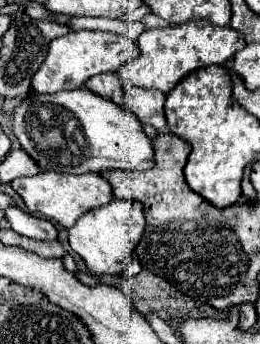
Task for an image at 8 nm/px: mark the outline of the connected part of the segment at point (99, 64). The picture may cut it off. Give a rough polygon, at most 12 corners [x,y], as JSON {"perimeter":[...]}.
{"perimeter":[[70,32],[50,44],[32,90],[54,94],[116,72],[140,54],[110,32]]}

